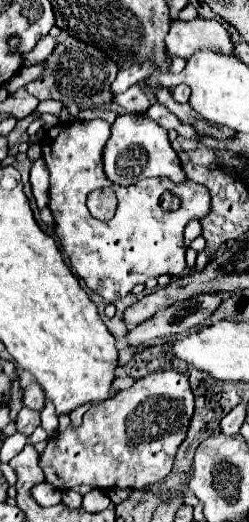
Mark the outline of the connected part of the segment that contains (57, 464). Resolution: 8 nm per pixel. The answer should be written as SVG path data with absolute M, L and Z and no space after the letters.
M176 370L148 374L106 404L92 404L80 426L68 426L46 442L40 468L58 490L86 484L90 488L146 488L170 474L174 454L194 414L188 378Z

